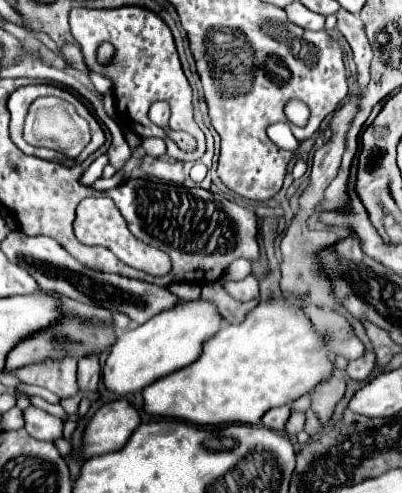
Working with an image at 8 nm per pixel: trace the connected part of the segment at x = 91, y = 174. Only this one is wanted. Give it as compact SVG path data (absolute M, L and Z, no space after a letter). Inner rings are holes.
M103 153L101 157L97 157L91 165L89 165L89 169L85 171L85 175L81 177L81 181L83 181L83 185L93 185L99 177L101 177L101 173L103 173L103 167L109 163L109 157L107 157L107 153Z

